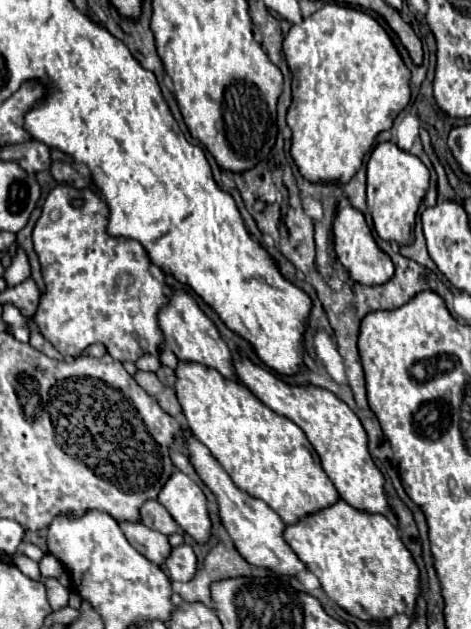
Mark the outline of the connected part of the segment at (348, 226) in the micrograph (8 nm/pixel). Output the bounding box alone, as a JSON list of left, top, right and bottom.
[333,207,395,283]

